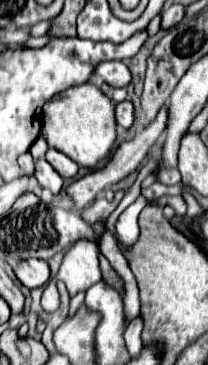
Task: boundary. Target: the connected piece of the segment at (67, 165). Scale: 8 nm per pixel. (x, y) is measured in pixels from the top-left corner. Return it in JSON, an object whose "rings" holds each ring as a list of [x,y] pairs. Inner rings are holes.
{"rings":[[[49,148],[45,158],[59,172],[59,176],[63,176],[63,178],[73,178],[77,174],[77,170],[79,170],[79,166],[71,158],[67,158],[63,152],[59,152],[55,148]]]}

